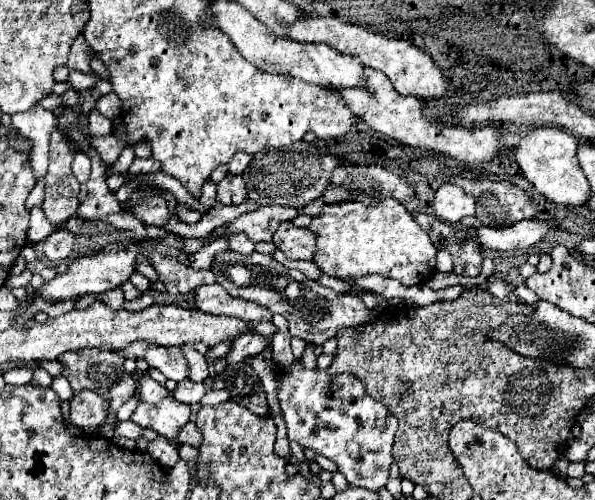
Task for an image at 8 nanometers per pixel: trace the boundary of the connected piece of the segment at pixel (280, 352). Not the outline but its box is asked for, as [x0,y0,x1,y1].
[272,316,294,368]

